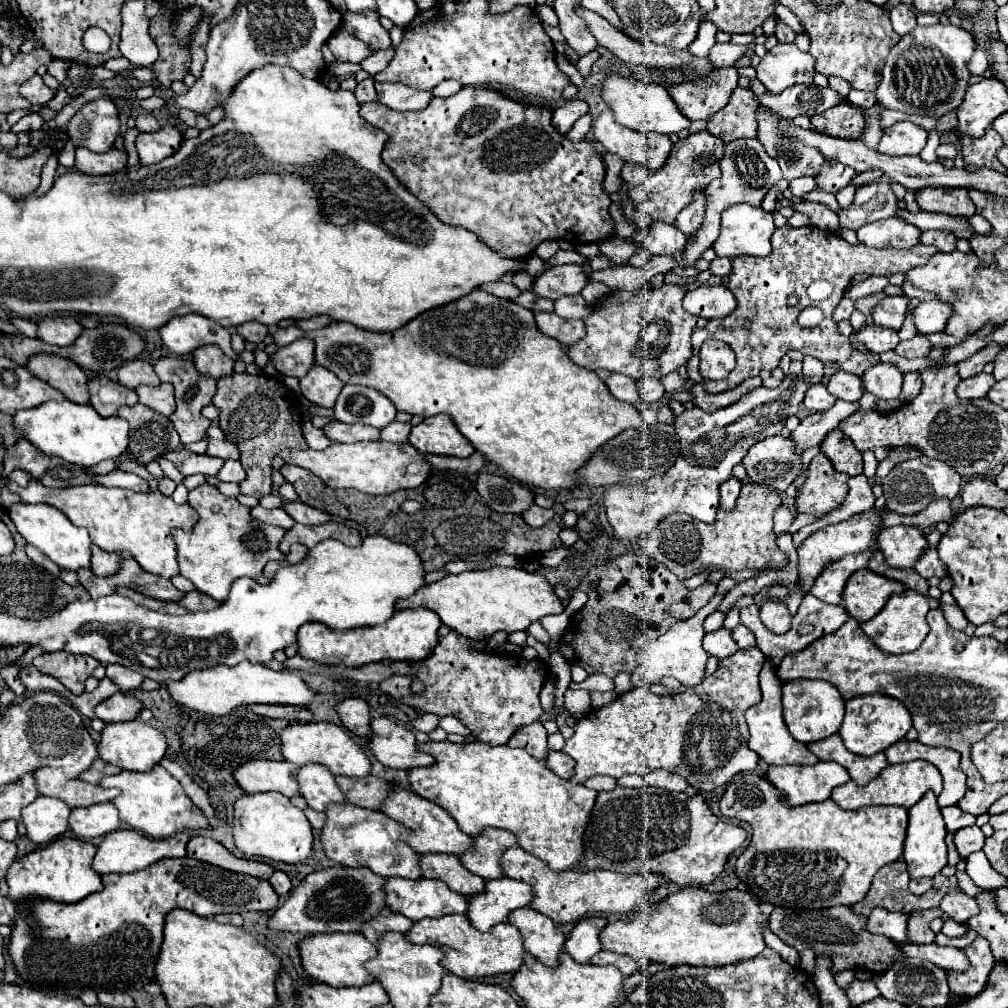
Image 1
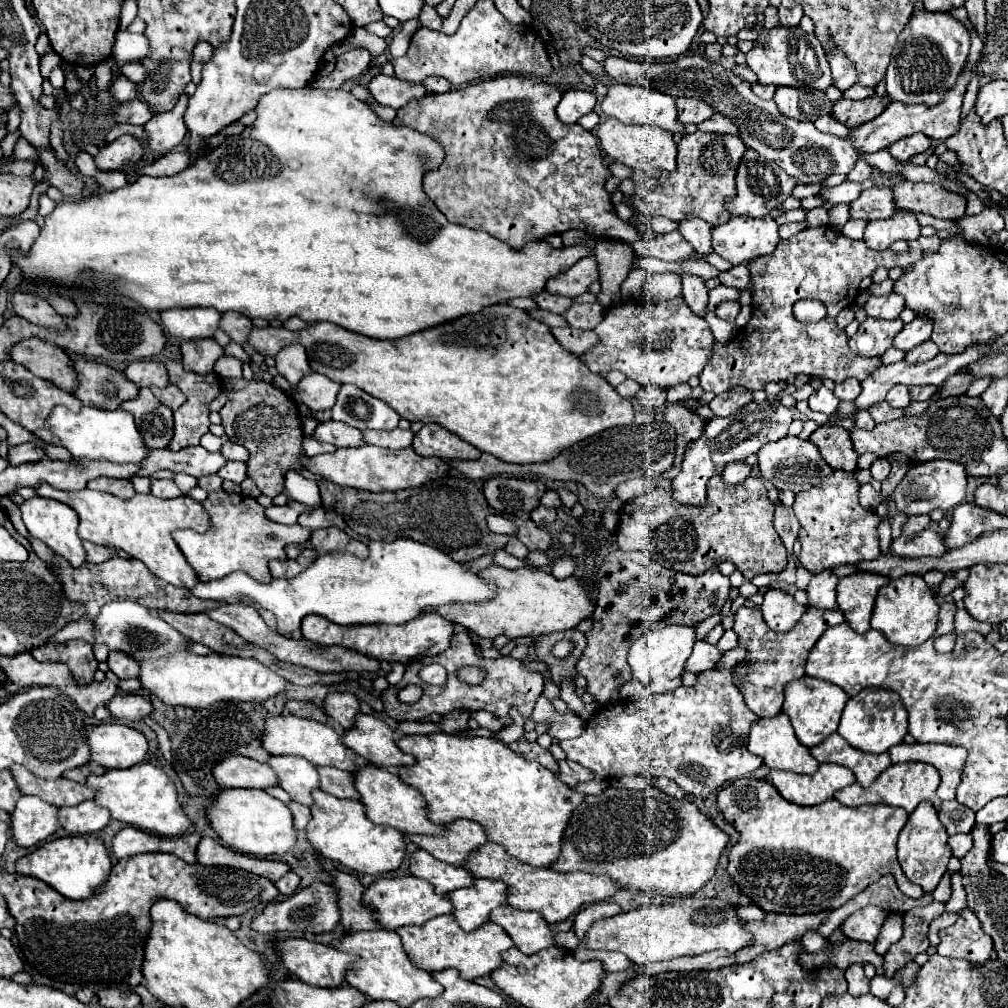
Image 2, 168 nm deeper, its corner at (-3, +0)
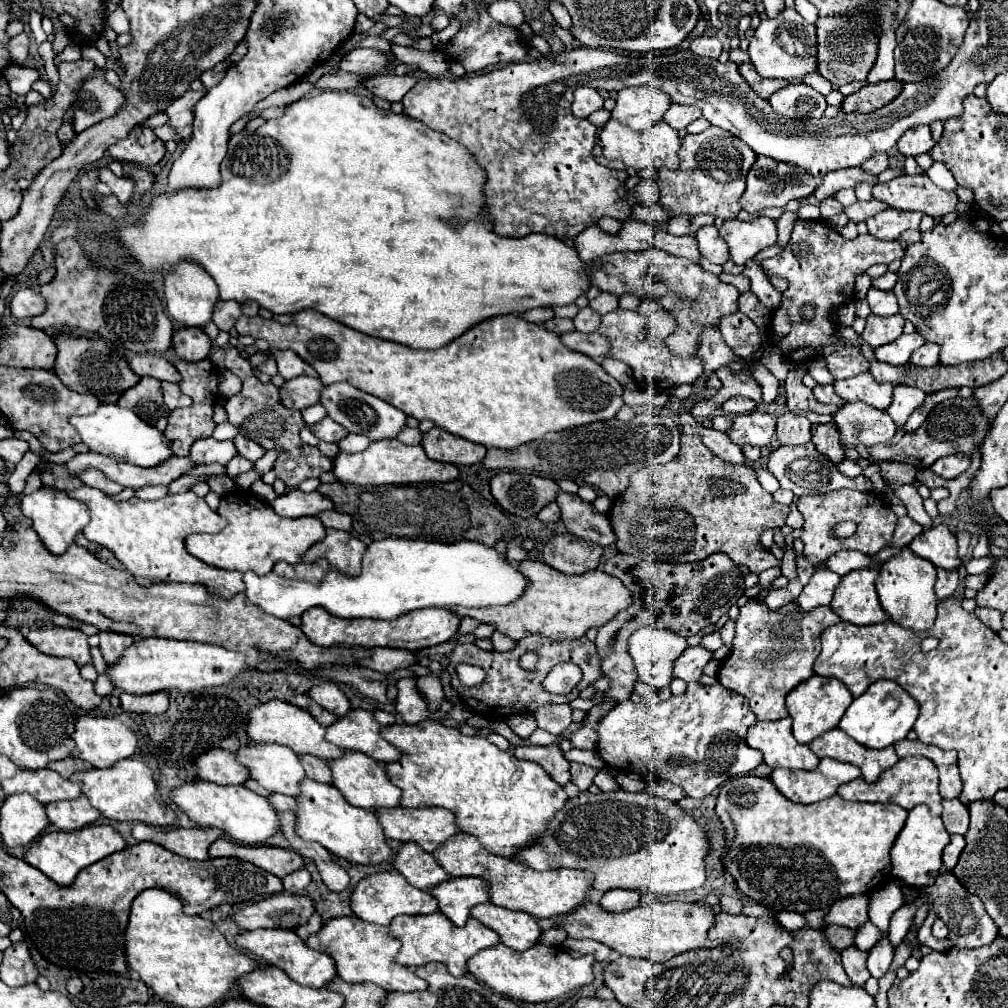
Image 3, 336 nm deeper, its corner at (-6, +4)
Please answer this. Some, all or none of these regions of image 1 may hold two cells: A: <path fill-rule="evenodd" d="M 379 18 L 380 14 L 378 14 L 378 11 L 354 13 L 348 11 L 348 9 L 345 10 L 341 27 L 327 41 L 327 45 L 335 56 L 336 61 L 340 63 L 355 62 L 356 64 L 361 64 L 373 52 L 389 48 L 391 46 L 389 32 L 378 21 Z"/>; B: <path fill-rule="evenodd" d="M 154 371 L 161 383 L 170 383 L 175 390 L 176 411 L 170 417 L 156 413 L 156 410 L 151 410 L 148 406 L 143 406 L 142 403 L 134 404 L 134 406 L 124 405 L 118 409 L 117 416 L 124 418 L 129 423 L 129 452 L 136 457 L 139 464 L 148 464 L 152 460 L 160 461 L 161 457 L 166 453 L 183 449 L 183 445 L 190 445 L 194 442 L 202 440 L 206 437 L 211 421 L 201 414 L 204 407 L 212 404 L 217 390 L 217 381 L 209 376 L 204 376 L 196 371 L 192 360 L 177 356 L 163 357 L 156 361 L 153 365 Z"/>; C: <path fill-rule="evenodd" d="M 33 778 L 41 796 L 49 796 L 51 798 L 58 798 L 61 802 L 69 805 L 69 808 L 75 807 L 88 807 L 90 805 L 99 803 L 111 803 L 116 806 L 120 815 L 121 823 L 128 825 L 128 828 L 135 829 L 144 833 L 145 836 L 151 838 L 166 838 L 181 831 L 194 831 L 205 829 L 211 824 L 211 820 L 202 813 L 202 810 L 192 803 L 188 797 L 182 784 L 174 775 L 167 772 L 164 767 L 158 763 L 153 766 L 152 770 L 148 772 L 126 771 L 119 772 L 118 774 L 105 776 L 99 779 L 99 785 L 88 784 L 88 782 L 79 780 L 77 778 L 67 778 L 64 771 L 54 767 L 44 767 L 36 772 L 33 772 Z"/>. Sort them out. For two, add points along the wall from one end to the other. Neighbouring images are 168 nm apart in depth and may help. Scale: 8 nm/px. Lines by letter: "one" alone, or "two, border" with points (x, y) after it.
A: two, border (341, 27), (361, 39), (373, 51)
B: two, border (170, 417), (169, 420), (172, 427), (183, 444)
C: two, border (99, 784), (101, 787), (113, 787), (118, 791), (118, 794), (111, 802)

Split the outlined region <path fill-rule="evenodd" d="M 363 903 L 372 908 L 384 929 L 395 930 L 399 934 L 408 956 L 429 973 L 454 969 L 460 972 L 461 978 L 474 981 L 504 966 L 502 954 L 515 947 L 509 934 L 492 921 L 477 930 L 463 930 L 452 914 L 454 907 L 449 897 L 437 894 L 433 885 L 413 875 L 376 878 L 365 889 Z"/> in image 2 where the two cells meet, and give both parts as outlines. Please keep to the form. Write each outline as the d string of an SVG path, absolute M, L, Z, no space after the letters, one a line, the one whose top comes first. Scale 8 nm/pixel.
M413 875L402 878L380 876L365 889L363 903L372 908L375 918L384 929L395 930L400 926L425 924L431 918L451 914L453 903L446 895L437 894L433 885Z
M452 913L431 918L425 924L400 926L395 932L401 938L403 949L417 966L429 973L454 969L467 981L491 975L494 970L504 966L502 954L515 947L509 934L495 922L489 921L477 930L467 932L457 924Z

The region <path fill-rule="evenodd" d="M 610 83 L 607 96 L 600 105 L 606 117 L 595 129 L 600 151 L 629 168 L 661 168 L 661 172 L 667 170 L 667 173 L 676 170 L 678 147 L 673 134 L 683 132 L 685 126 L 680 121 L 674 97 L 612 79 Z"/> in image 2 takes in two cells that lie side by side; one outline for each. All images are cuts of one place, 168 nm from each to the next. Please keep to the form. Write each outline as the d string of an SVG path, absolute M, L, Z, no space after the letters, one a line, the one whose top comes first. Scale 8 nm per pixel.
M612 79L610 83L607 96L604 97L600 105L606 117L617 118L619 122L623 122L623 125L655 126L673 134L685 130L685 126L680 121L673 96L663 94L658 90L650 90L650 88L623 84Z
M604 117L596 127L595 135L602 153L629 168L641 168L641 170L661 168L661 172L667 170L667 173L676 170L678 147L673 140L673 133L655 126L623 125L623 122L619 122L617 118Z

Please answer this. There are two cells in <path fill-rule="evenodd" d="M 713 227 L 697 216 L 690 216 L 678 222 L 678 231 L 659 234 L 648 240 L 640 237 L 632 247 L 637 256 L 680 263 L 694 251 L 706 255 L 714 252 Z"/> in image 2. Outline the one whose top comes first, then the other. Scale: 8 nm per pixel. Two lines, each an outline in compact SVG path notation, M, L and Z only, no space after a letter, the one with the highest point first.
M690 216L678 222L679 233L690 245L693 245L694 251L706 255L714 252L712 247L713 227L697 216Z
M679 231L659 234L648 240L640 237L632 247L637 256L652 257L665 262L680 263L694 254L693 245Z

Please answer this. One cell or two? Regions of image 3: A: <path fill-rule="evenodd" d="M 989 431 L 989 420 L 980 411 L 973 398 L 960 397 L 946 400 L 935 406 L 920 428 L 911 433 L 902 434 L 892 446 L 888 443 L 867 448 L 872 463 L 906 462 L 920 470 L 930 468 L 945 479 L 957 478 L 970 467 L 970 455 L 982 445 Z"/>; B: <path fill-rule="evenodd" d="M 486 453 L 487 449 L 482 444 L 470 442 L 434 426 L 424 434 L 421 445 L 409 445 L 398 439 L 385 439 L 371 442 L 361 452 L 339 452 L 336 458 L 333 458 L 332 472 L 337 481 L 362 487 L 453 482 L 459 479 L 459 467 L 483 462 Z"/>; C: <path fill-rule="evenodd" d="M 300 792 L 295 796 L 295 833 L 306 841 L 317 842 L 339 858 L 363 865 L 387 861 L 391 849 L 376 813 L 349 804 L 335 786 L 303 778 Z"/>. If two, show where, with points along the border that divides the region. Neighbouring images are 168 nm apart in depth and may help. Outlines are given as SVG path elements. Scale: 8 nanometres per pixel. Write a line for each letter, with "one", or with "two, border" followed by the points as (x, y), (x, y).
A: two, border (969, 455), (961, 452), (944, 455), (930, 468)
B: two, border (421, 444), (425, 453), (432, 459), (453, 463), (458, 467)
C: one

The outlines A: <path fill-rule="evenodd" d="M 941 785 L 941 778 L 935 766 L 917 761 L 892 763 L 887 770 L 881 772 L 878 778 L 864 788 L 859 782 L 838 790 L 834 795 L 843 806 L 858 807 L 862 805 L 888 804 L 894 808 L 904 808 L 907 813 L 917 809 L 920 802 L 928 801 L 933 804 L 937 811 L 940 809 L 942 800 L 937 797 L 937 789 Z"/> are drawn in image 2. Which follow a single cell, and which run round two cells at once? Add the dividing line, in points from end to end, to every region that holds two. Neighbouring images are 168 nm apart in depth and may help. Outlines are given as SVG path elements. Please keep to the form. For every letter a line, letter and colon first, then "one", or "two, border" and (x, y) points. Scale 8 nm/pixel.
A: one

